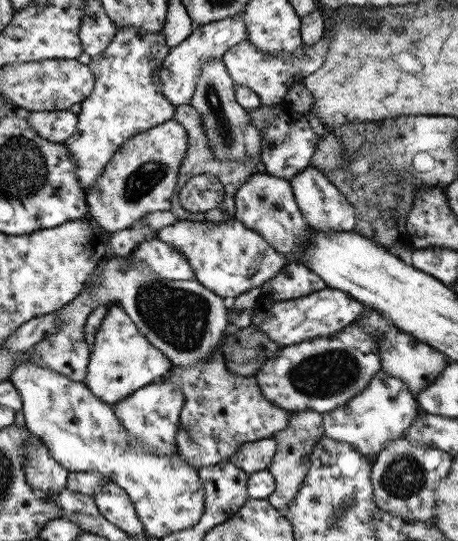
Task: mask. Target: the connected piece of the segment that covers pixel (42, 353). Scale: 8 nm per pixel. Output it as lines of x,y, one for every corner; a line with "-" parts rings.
109,256
101,261
98,266
99,270
96,275
98,280
94,282
92,288
85,288
77,295
75,300
68,302
54,312
57,319
61,320
59,330
51,336
45,336
41,342
37,342
27,351
31,355
31,363
60,372
73,381
83,383
92,351
87,345
87,338
85,338
87,318
89,318
91,311
98,306
107,307
109,305
120,306
137,326
139,333
147,338
149,344
153,345
157,351
161,351
173,365
195,366
195,364
207,362
213,356
213,352
221,346
223,337
225,337
223,332
227,330
229,324
228,302
223,297
217,296
212,290
205,288
199,281
195,279
167,280
157,276
154,272
132,264
127,257

